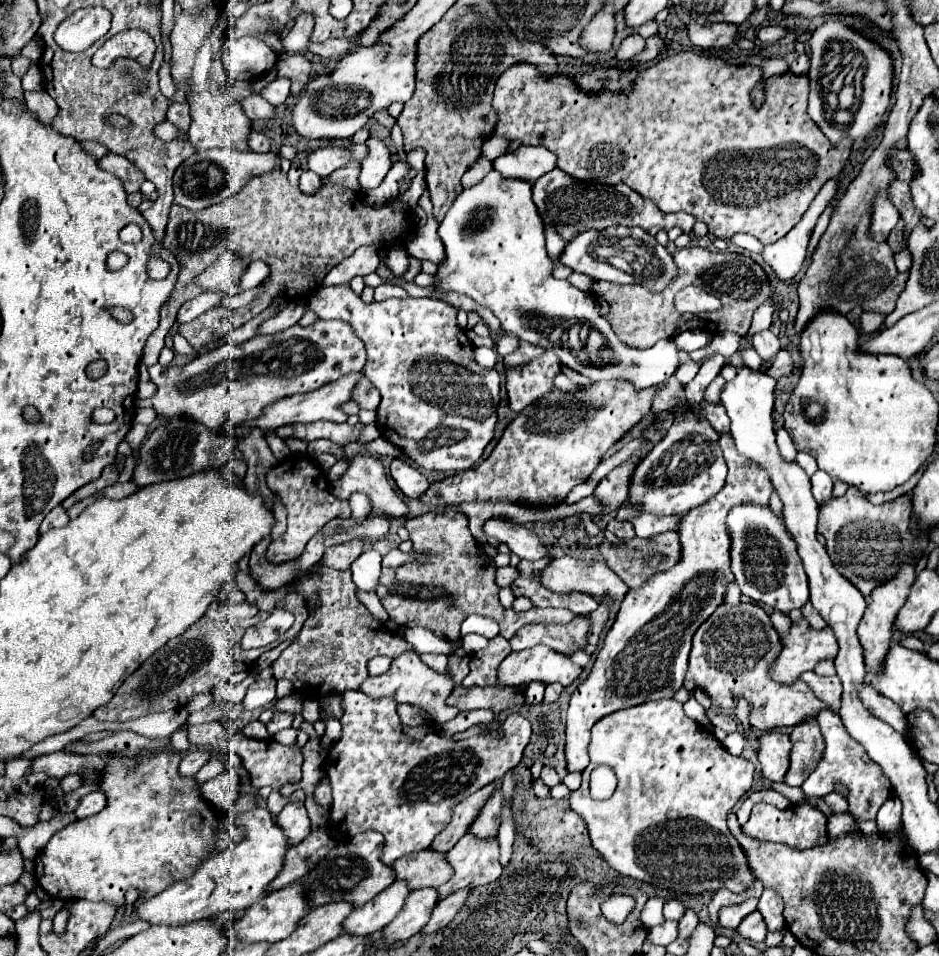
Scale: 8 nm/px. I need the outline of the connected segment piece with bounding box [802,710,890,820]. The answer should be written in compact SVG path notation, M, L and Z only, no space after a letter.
M832 710L828 712L820 712L820 730L826 742L826 752L824 752L824 760L820 760L820 766L816 766L816 770L812 772L812 776L808 776L808 780L802 784L802 790L808 796L826 796L830 792L834 792L836 786L844 786L848 788L846 800L850 813L854 818L861 820L876 818L878 808L886 802L890 790L886 786L890 786L890 780L884 776L884 772L880 770L880 766L876 762L872 762L872 758L868 758L866 750L862 748L860 742L856 742L844 728L840 716Z

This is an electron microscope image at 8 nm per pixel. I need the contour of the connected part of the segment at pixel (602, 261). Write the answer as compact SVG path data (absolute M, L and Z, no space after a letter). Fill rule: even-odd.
M628 226L586 230L582 234L574 236L570 242L566 242L564 252L558 256L556 262L570 268L572 272L586 274L594 280L606 280L606 282L616 282L616 284L644 284L644 286L652 288L654 292L664 288L668 284L668 280L672 280L672 276L676 276L674 260L666 252L666 248L660 246L656 242L656 238L650 236L648 232L644 232L640 228L628 228ZM648 254L650 254L652 262L648 262L648 258L646 258ZM610 258L614 258L618 266L614 266L610 262ZM654 264L660 264L660 270L654 272L654 268L648 268Z

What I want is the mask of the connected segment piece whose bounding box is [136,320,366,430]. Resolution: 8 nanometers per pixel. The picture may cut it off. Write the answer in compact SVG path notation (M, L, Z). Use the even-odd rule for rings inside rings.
M316 320L306 328L296 324L272 336L254 336L238 346L224 344L212 350L210 354L194 358L186 366L166 366L166 368L162 364L150 366L148 374L150 380L156 384L156 394L152 398L138 398L136 406L142 408L150 406L166 420L186 418L216 430L226 422L254 420L254 416L260 416L262 408L266 404L272 404L272 400L280 400L284 396L292 396L300 392L312 392L324 384L338 380L340 376L362 372L364 360L366 360L364 344L360 344L360 338L342 320Z

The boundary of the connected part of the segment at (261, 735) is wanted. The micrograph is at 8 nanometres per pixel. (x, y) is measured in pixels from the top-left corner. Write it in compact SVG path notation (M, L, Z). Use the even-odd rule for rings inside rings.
M252 722L252 724L248 724L246 728L244 728L244 734L246 736L250 736L250 738L256 738L256 740L268 740L268 738L272 738L270 734L268 734L268 730L266 730L266 726L262 724L262 722Z

